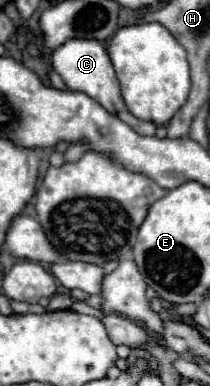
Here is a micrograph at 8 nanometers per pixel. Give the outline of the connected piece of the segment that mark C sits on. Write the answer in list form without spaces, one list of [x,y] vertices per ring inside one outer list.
[[[70,39],[68,43],[64,43],[64,47],[60,47],[60,51],[56,51],[56,55],[52,55],[52,67],[64,79],[68,89],[84,91],[86,95],[96,99],[108,113],[120,113],[126,109],[118,79],[102,43],[92,43],[92,39]]]

